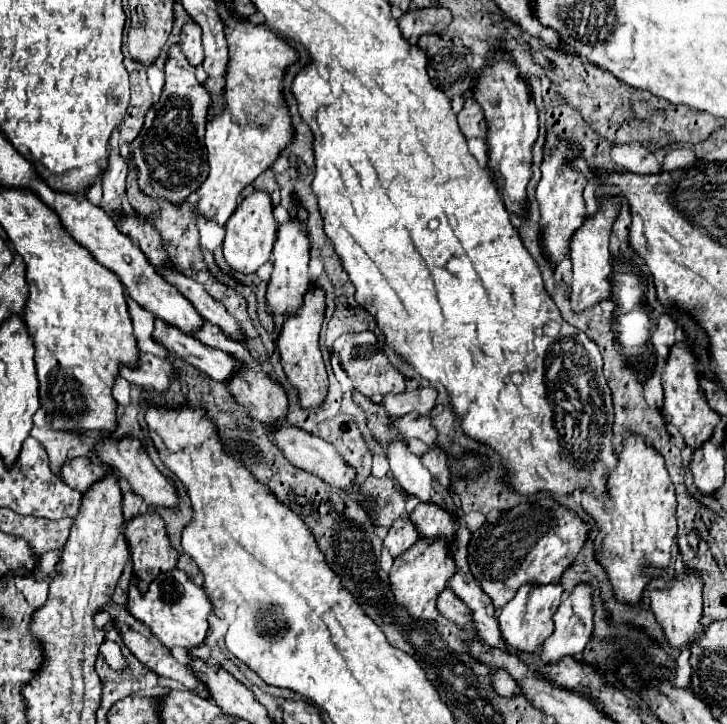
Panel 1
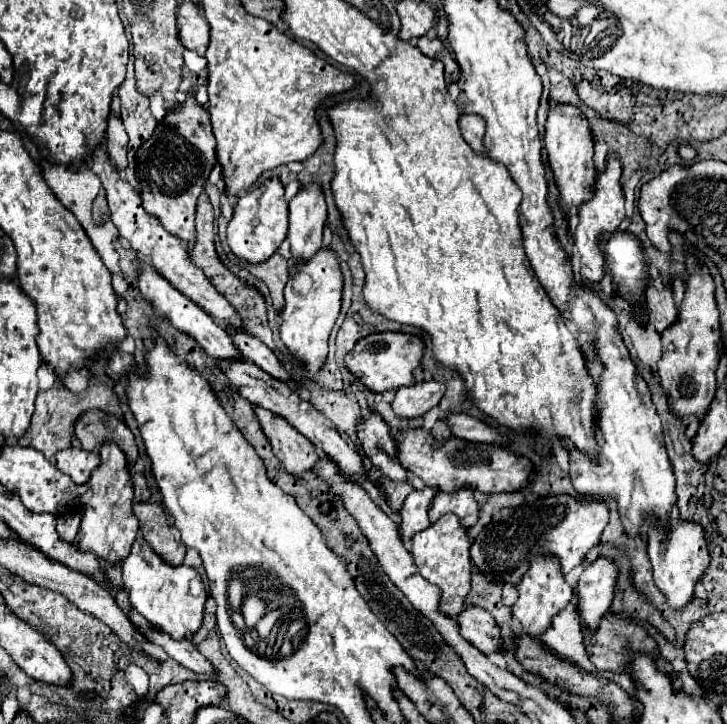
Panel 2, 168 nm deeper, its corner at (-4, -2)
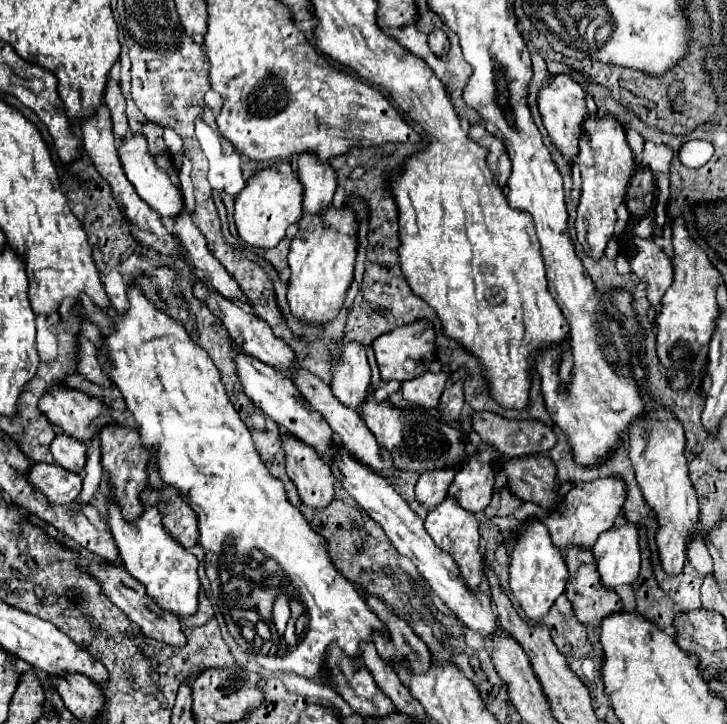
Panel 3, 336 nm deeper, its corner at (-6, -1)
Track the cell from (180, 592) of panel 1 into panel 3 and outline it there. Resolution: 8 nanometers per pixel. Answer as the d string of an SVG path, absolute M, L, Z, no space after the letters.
M112 503L108 507L110 515L110 529L114 541L118 545L118 553L122 559L124 569L136 577L144 587L148 597L166 613L176 617L192 617L198 611L198 593L200 593L200 579L198 579L198 559L178 545L162 527L162 517L156 507L148 507L138 521L128 523L120 515L120 509Z

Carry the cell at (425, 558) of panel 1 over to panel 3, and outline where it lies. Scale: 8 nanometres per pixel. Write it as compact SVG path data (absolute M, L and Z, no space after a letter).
M450 497L444 499L444 503L440 503L436 509L432 509L424 521L424 529L428 531L428 535L434 539L436 547L446 551L448 555L452 555L452 559L456 561L458 569L460 569L460 577L466 583L466 587L470 591L478 591L478 585L482 583L484 575L484 563L482 563L482 553L480 553L480 529L478 529L478 519L464 511L458 509L456 501L452 501Z

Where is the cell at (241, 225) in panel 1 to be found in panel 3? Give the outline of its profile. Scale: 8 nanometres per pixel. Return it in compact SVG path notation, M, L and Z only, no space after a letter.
M282 161L278 167L258 171L246 183L242 193L236 197L234 223L236 223L240 239L260 249L270 249L278 245L284 239L286 229L302 217L300 197L302 197L300 181L296 181L296 171L292 169L290 161Z

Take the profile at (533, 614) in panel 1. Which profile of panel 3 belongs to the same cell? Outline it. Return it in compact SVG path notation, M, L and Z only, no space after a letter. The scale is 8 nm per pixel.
M530 521L522 529L522 535L520 535L518 543L514 545L510 557L512 557L512 563L510 563L510 589L512 589L514 597L518 599L522 611L526 613L526 617L532 619L532 621L540 621L550 611L554 601L566 589L568 569L566 569L564 557L562 557L560 549L554 547L546 525L542 525L540 521Z

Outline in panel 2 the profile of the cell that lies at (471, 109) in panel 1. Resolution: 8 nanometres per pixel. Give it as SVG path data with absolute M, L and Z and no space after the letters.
M464 114L460 118L460 130L462 130L462 138L468 142L468 146L474 150L474 152L480 152L484 154L484 130L486 130L486 124L480 116L474 116L474 114Z

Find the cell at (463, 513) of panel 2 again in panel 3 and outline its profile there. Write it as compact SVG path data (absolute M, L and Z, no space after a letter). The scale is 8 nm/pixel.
M494 447L478 449L476 457L470 457L468 465L464 465L450 489L448 495L466 511L480 513L490 503L494 491L494 469L490 467L494 461L500 459L500 453Z

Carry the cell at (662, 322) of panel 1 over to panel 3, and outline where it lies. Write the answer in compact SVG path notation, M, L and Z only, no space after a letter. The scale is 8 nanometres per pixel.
M634 237L632 245L636 253L630 257L630 267L636 273L638 281L646 287L646 297L650 305L660 311L662 297L672 285L672 263L668 255L652 241Z

